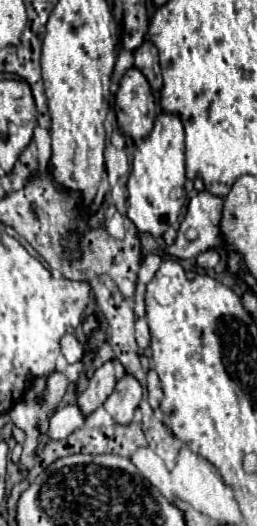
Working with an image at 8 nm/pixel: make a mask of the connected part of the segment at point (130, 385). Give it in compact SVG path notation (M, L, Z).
M123 376L119 380L119 392L115 390L107 398L105 408L119 424L131 424L141 398L143 398L141 384L133 376Z

